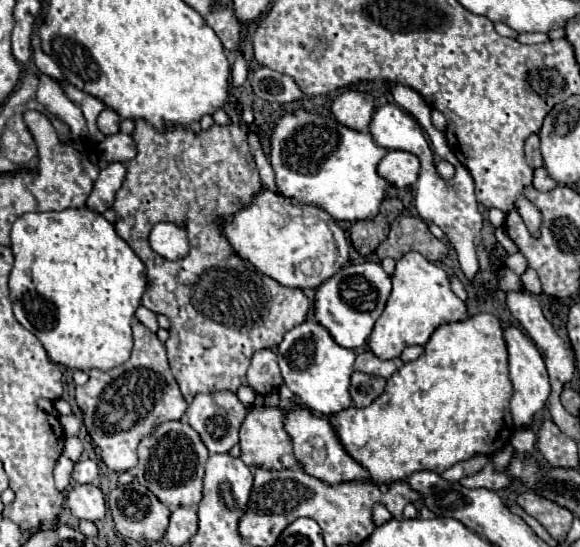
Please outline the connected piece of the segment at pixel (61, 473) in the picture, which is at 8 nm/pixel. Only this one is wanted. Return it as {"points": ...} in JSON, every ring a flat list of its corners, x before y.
{"points":[[61,456,57,460,57,464,55,464,55,470,53,470,53,474,55,474,55,488,59,492,65,492,67,486,71,484,71,472,73,472,73,462,67,456]]}

